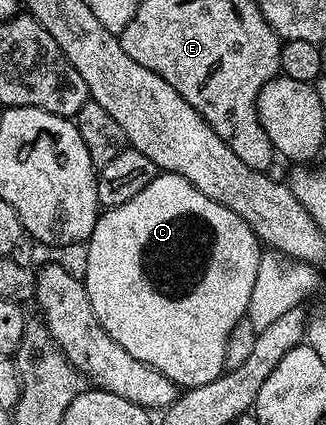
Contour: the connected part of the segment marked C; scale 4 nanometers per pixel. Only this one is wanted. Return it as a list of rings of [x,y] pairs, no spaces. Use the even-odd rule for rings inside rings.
[[[160,173],[152,181],[148,181],[148,185],[144,185],[144,189],[140,189],[140,193],[132,197],[132,201],[124,201],[124,205],[116,205],[99,214],[84,250],[86,250],[84,282],[88,301],[92,305],[92,313],[96,313],[96,321],[100,321],[108,337],[112,337],[112,341],[116,341],[120,349],[128,349],[132,357],[164,373],[164,377],[168,377],[182,389],[208,385],[208,381],[216,381],[219,375],[223,374],[224,345],[228,345],[228,333],[232,333],[232,325],[246,318],[248,297],[252,297],[252,285],[260,281],[258,266],[262,263],[263,248],[252,228],[239,215],[232,213],[232,209],[220,205],[220,201],[212,201],[212,197],[204,197],[204,193],[200,193],[200,189],[196,189],[196,185],[192,185],[184,177]]]

